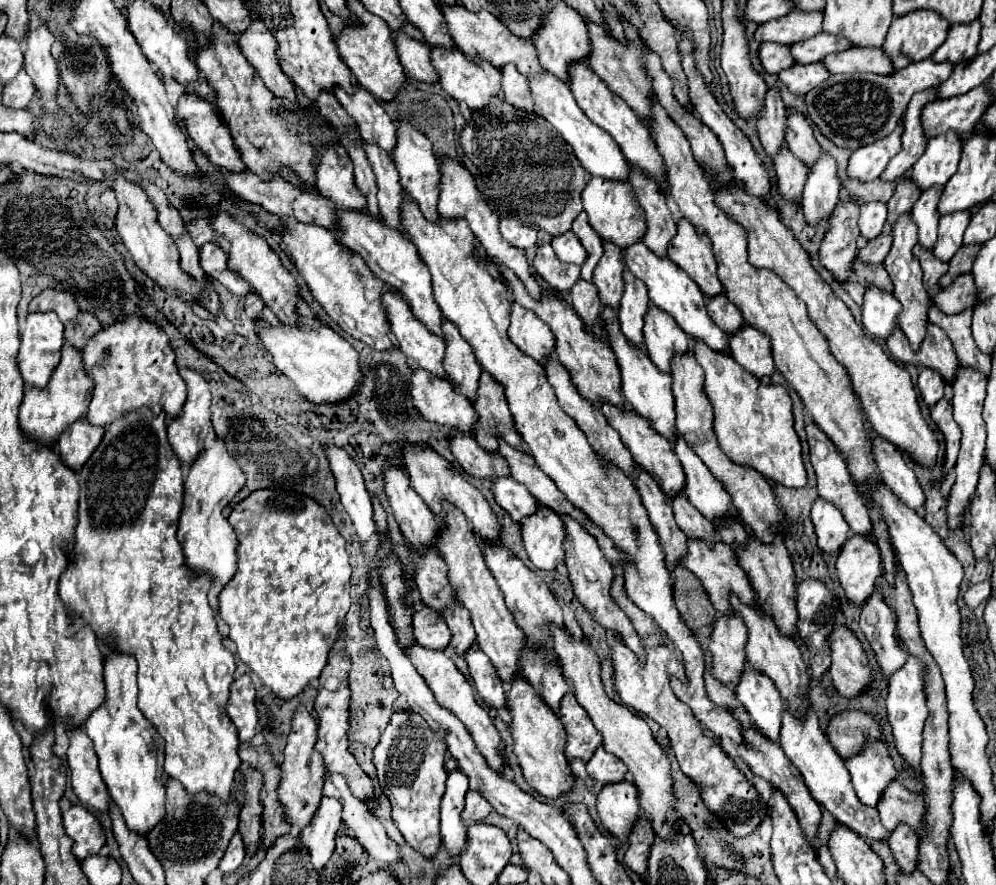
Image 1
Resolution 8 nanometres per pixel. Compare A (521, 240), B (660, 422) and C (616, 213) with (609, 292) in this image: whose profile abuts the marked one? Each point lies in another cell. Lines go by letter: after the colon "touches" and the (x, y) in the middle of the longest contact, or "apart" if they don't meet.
A: apart
B: touches (609, 307)
C: touches (614, 244)

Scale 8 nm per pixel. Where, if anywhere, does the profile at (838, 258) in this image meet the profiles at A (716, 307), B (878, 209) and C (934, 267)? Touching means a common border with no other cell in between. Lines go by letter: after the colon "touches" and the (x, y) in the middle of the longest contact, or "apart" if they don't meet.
A: apart
B: touches (857, 221)
C: apart

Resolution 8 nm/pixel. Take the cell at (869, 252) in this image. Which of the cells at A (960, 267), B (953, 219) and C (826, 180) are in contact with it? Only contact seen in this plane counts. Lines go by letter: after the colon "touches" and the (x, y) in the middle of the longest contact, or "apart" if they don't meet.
A: apart
B: apart
C: apart

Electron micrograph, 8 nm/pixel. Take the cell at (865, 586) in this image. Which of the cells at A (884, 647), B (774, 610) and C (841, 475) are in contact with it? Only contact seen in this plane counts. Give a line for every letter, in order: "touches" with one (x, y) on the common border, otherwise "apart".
A: touches (869, 595)
B: apart
C: touches (861, 533)

